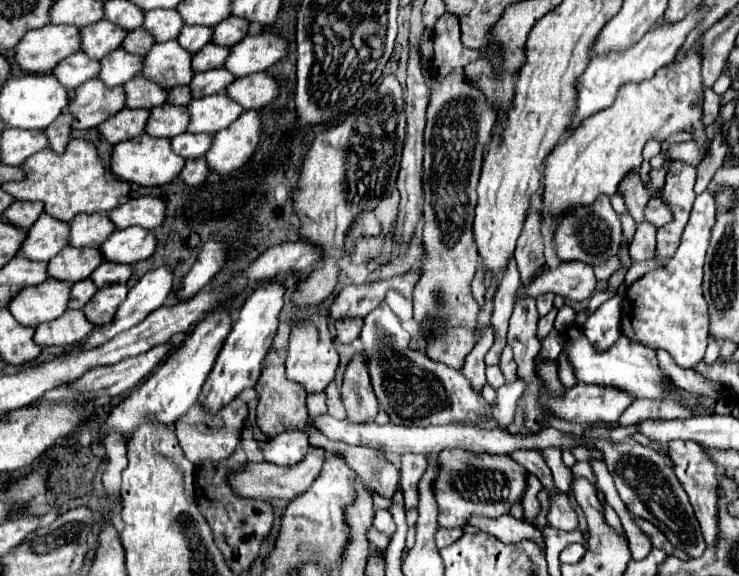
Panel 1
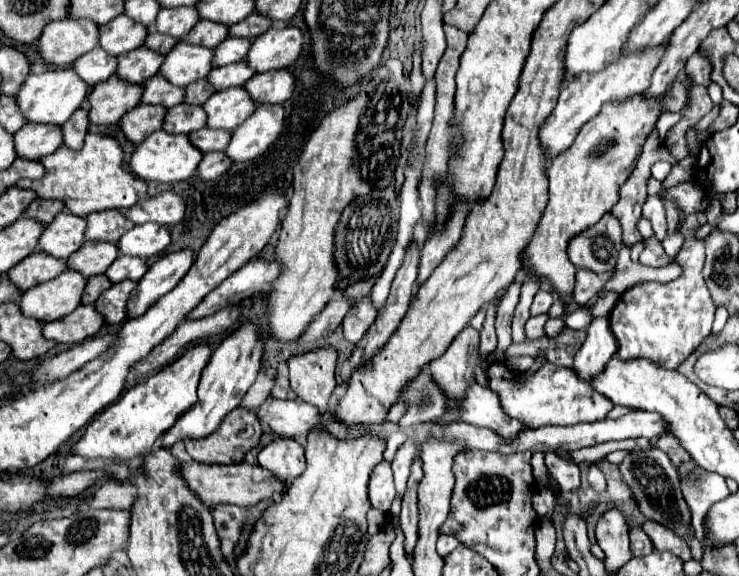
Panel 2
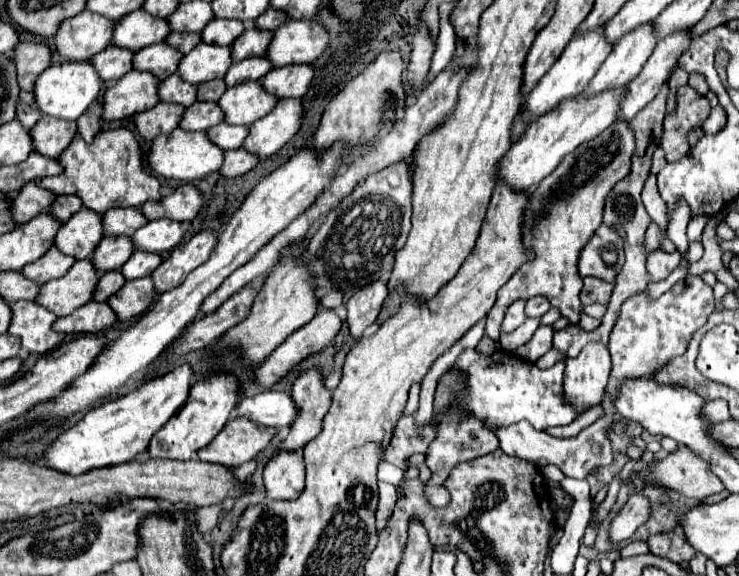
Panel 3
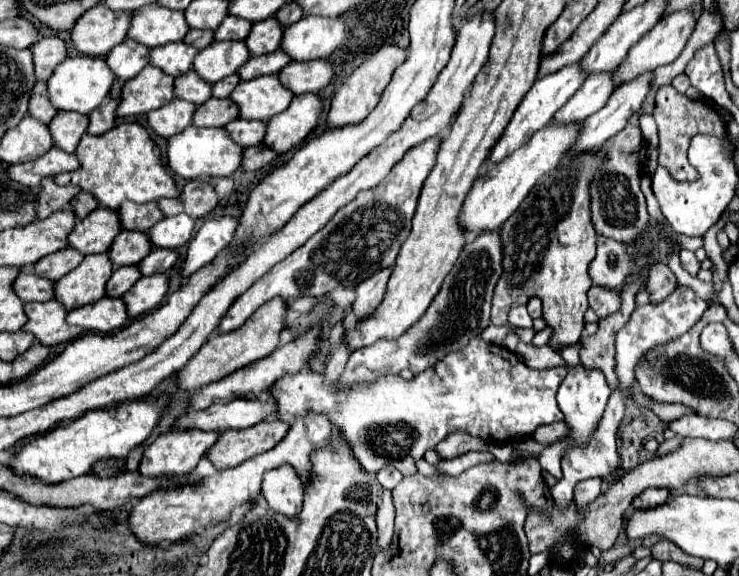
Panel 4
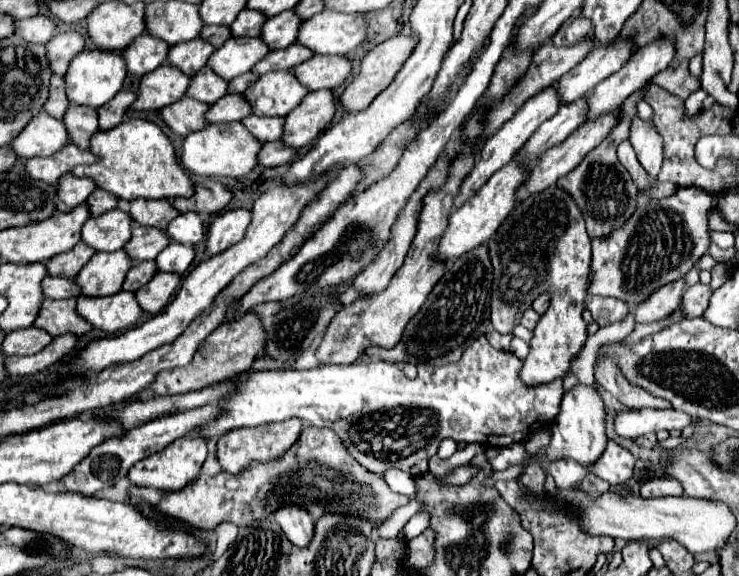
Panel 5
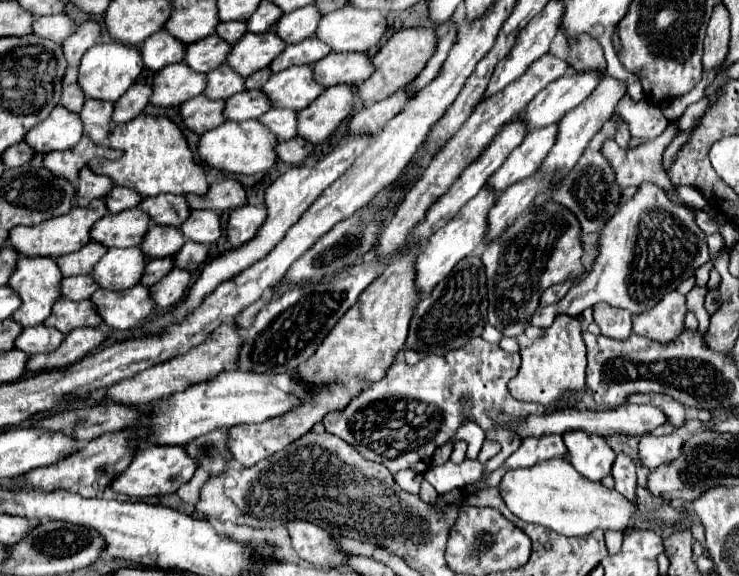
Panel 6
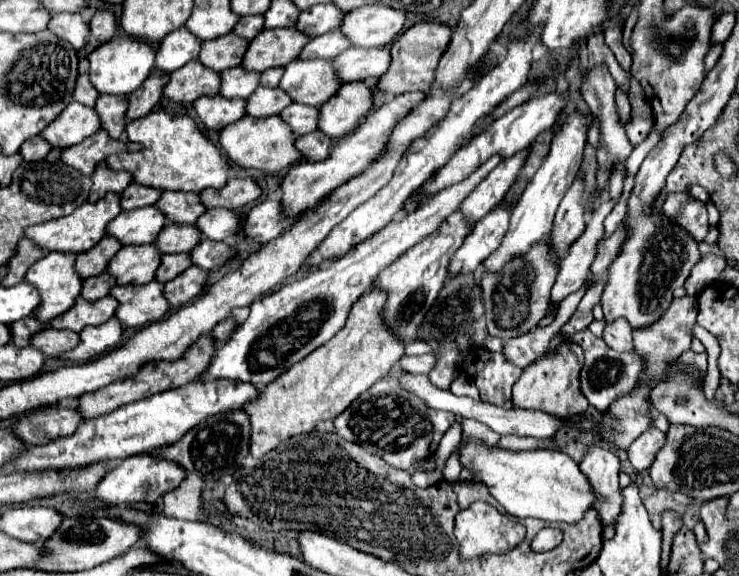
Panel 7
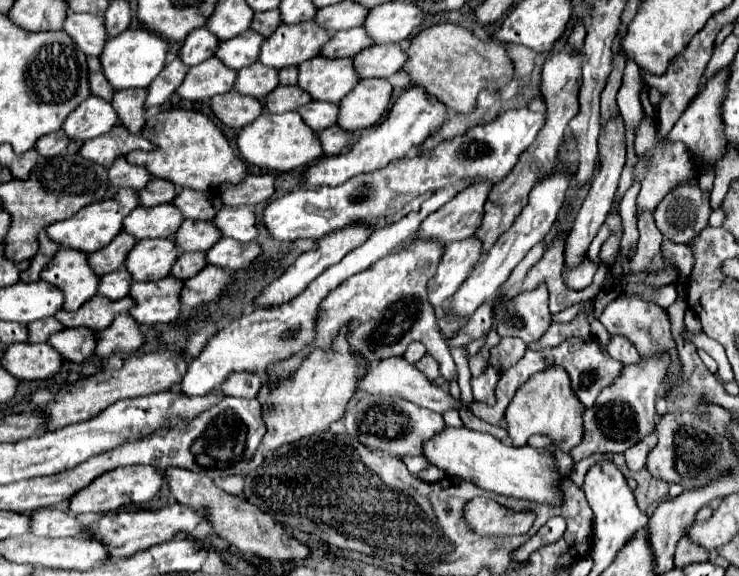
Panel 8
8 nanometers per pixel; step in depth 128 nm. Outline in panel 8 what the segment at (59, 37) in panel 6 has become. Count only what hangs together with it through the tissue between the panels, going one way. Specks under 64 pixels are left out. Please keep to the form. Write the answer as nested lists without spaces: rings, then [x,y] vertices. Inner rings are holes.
[[[68,12],[68,18],[66,18],[62,30],[64,30],[88,56],[100,56],[102,50],[104,50],[104,44],[106,44],[106,40],[108,40],[108,32],[106,32],[106,28],[104,28],[104,18],[102,18],[102,16]]]

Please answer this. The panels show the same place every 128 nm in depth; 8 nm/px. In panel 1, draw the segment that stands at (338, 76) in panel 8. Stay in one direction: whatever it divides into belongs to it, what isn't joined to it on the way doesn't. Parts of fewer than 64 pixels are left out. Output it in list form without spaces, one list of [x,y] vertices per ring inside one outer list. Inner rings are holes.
[[[214,94],[192,100],[188,110],[190,110],[188,132],[194,134],[198,132],[216,134],[228,128],[244,112],[244,108],[226,94]]]

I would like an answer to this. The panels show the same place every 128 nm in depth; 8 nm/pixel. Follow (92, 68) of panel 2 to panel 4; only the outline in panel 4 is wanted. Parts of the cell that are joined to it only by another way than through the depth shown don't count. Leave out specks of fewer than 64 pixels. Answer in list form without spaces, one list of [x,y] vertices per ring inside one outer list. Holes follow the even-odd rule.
[[[126,40],[106,54],[106,62],[118,78],[130,80],[148,66],[148,52],[148,46],[142,46],[134,40]]]

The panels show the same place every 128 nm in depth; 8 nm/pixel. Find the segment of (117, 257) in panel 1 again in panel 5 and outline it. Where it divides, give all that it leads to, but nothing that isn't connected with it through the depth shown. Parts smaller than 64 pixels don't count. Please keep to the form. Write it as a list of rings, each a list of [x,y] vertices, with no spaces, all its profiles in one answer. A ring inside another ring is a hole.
[[[186,212],[186,214],[180,214],[178,218],[174,218],[168,224],[166,232],[170,234],[170,238],[174,242],[198,244],[200,240],[204,240],[206,222],[202,220],[202,216],[198,212]]]

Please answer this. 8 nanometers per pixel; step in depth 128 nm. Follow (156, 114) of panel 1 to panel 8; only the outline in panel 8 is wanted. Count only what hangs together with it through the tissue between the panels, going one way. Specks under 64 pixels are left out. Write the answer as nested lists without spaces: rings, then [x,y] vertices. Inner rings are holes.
[[[278,86],[276,90],[272,90],[272,94],[268,94],[268,100],[264,100],[264,108],[266,112],[280,114],[288,110],[298,110],[308,102],[312,102],[312,96],[300,86]]]

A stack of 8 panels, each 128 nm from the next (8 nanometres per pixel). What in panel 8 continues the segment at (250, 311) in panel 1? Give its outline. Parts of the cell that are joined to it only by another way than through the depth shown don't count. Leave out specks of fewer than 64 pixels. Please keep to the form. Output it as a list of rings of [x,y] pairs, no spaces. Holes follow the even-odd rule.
[[[124,466],[110,470],[98,478],[94,478],[88,486],[74,492],[68,502],[68,512],[72,514],[86,514],[86,512],[114,512],[122,504],[146,504],[150,502],[160,488],[166,484],[166,478],[160,470],[152,466]]]

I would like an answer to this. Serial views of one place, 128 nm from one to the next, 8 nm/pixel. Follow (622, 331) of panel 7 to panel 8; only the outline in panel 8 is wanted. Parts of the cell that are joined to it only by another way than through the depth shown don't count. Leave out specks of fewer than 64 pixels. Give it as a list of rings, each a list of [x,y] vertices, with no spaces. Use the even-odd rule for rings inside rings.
[[[612,338],[610,344],[606,346],[606,352],[608,352],[614,360],[622,362],[624,366],[628,366],[628,364],[638,364],[638,362],[640,362],[640,356],[636,354],[636,348],[634,348],[626,338]]]

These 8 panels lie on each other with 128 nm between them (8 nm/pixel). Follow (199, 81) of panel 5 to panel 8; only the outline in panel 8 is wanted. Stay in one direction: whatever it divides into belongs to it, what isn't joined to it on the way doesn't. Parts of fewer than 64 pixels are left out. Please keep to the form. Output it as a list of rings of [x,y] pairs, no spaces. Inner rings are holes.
[[[256,62],[256,64],[238,72],[238,80],[236,80],[234,90],[238,90],[240,94],[248,94],[248,96],[264,100],[278,84],[280,84],[278,70]]]

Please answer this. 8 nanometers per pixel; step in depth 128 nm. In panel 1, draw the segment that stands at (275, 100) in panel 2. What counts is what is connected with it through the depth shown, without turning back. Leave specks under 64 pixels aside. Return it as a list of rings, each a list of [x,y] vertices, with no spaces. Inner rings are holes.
[[[258,72],[258,74],[236,78],[236,82],[228,86],[226,94],[236,102],[240,102],[244,110],[250,108],[260,110],[280,96],[280,84],[272,74]]]

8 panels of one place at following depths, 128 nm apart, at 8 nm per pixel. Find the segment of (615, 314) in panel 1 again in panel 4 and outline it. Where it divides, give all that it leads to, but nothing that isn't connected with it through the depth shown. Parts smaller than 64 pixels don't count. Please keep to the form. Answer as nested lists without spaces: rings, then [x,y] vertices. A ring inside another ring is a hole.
[[[520,341],[516,354],[531,368],[542,370],[557,366],[566,367],[562,357],[548,345],[534,347]],[[576,366],[576,368],[568,370],[568,374],[558,390],[558,406],[564,414],[564,422],[568,424],[568,434],[564,438],[556,440],[552,446],[544,448],[540,454],[536,454],[536,460],[542,464],[544,470],[548,470],[552,476],[558,478],[558,466],[560,466],[560,460],[566,454],[566,450],[570,446],[578,446],[578,448],[588,446],[588,442],[590,442],[590,438],[592,438],[594,430],[598,428],[598,422],[604,414],[608,396],[610,396],[610,388],[606,384],[604,374],[600,374],[600,370],[588,372],[584,366]]]

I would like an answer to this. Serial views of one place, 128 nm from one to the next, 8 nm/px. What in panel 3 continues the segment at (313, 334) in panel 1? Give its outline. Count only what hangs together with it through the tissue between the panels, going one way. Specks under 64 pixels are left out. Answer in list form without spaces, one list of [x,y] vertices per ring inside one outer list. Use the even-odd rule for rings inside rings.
[[[312,368],[296,378],[292,386],[292,400],[296,404],[296,418],[288,438],[278,446],[282,452],[302,450],[304,444],[316,438],[322,430],[322,420],[330,408],[330,392],[324,388],[320,370]]]

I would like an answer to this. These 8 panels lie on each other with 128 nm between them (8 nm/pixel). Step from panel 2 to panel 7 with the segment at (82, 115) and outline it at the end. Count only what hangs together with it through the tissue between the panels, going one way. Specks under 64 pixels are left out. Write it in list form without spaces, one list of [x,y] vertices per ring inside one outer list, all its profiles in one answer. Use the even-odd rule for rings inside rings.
[[[160,74],[160,76],[150,76],[148,82],[144,82],[144,86],[140,86],[140,90],[136,90],[136,94],[130,94],[130,106],[128,106],[128,120],[134,118],[142,118],[146,114],[152,112],[152,108],[158,104],[158,100],[162,98],[162,88],[168,82],[168,74]]]

